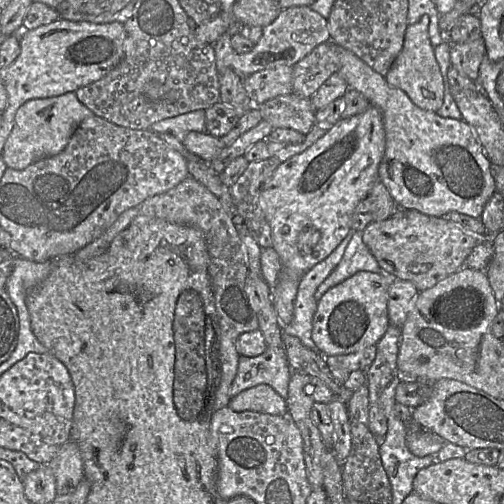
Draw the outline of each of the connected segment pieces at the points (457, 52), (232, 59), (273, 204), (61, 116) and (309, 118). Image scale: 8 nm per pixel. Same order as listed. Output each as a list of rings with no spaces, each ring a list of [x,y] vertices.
[[[480,37],[469,42],[452,42],[448,44],[450,46],[451,65],[453,65],[461,75],[475,81],[485,55],[484,40]]]
[[[307,6],[283,9],[278,18],[263,27],[263,35],[253,49],[245,54],[237,53],[231,45],[231,35],[226,31],[213,45],[218,72],[227,68],[247,77],[264,69],[293,66],[317,46],[331,39],[328,19]]]
[[[370,106],[364,113],[341,118],[324,136],[305,151],[281,162],[261,187],[260,206],[271,228],[272,248],[281,260],[281,271],[272,291],[271,302],[281,325],[293,319],[294,300],[305,272],[327,258],[351,231],[356,206],[370,192],[378,178],[378,167],[385,150],[385,130],[381,112]]]
[[[75,92],[28,100],[16,112],[14,126],[1,155],[4,163],[7,167],[24,170],[40,159],[59,154],[81,122],[93,114],[78,100]]]
[[[281,95],[257,106],[262,120],[269,122],[274,129],[291,128],[306,135],[316,123],[317,110],[310,98]]]

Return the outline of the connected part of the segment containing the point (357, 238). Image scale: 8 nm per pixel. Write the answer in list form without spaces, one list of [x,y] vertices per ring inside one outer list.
[[[353,231],[344,254],[325,281],[318,287],[315,298],[319,300],[330,288],[360,271],[381,273],[381,267],[362,239],[362,231]]]

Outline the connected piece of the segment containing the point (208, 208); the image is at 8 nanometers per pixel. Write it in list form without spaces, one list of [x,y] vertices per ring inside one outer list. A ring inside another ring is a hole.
[[[189,176],[173,189],[152,196],[137,206],[124,211],[99,238],[79,249],[75,253],[76,258],[87,260],[101,255],[120,232],[126,229],[133,220],[140,217],[153,217],[175,224],[191,226],[200,230],[204,236],[210,259],[208,274],[214,294],[217,322],[217,385],[213,406],[213,410],[217,411],[228,406],[231,400],[229,391],[237,372],[239,360],[239,353],[236,349],[238,337],[245,332],[259,329],[257,316],[245,292],[245,281],[249,270],[243,253],[243,244],[230,213],[219,198],[207,187]]]

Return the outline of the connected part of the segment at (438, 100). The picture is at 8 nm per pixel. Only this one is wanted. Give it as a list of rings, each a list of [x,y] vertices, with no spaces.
[[[423,15],[417,23],[407,26],[403,48],[384,77],[390,86],[405,92],[419,108],[425,111],[437,112],[443,104],[445,88],[435,58],[434,46],[429,39],[429,22],[429,16]]]

